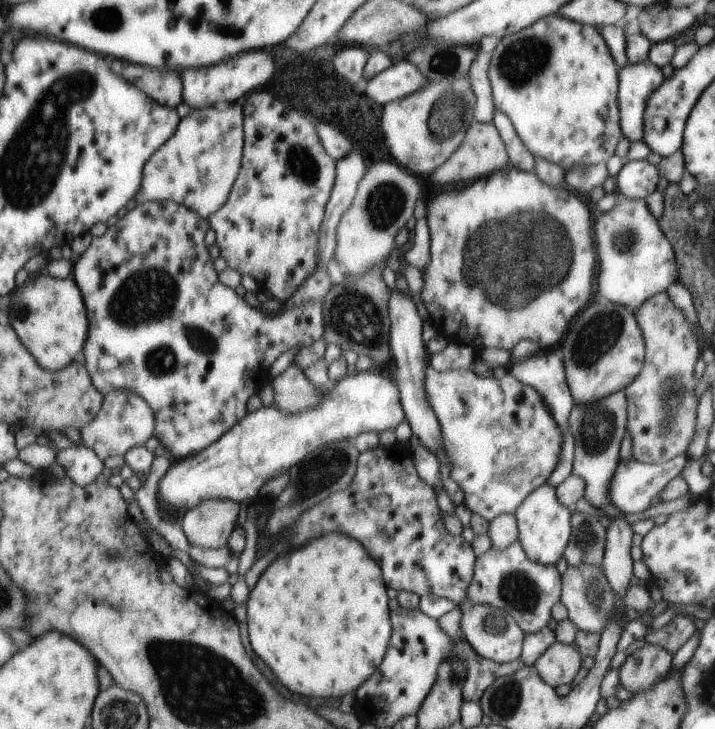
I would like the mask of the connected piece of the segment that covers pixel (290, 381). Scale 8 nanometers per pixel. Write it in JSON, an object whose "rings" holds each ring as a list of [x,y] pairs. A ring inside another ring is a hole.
{"rings":[[[294,362],[272,380],[271,386],[275,392],[274,405],[288,413],[316,406],[325,391],[324,387],[315,387]]]}

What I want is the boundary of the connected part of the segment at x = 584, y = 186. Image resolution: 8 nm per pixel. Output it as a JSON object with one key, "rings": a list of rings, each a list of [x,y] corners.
{"rings":[[[606,162],[582,167],[576,165],[565,170],[565,186],[572,192],[589,194],[596,186],[603,185],[604,180],[609,176],[606,170]]]}

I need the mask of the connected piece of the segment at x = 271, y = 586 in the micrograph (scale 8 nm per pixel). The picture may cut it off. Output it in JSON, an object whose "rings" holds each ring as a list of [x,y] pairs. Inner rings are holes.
{"rings":[[[332,532],[324,537],[308,541],[306,544],[292,548],[290,551],[280,553],[276,559],[264,570],[258,578],[256,585],[249,592],[246,602],[248,636],[250,636],[250,646],[252,650],[272,668],[274,674],[278,674],[278,680],[291,692],[301,694],[308,698],[328,698],[342,699],[345,694],[354,692],[382,662],[391,637],[391,616],[388,609],[387,586],[383,581],[383,574],[375,558],[362,546],[361,542],[349,537],[344,533]]]}

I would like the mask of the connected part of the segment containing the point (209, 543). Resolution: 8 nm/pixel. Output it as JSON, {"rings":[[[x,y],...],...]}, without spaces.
{"rings":[[[208,499],[200,501],[181,514],[180,523],[192,547],[217,549],[227,544],[238,518],[238,504],[232,499]]]}

